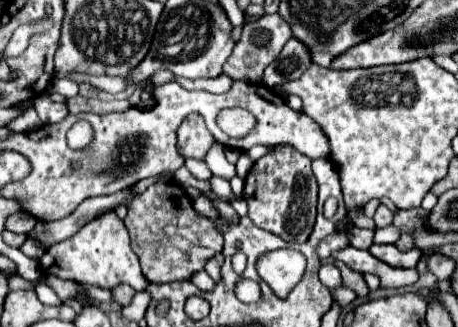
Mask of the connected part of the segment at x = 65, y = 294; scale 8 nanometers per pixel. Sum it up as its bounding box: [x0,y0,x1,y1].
[39,277,83,301]

